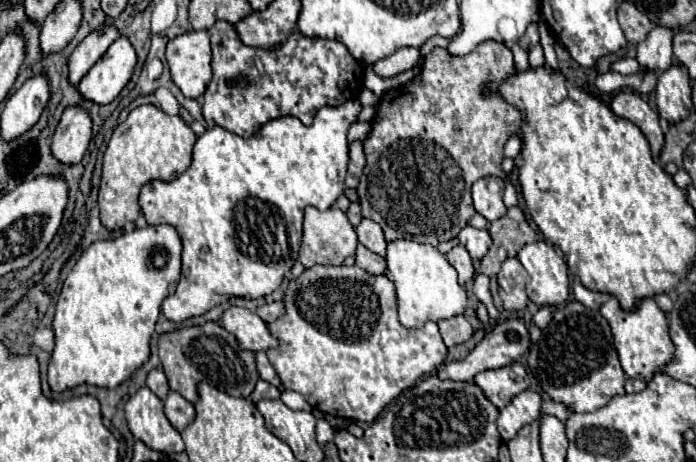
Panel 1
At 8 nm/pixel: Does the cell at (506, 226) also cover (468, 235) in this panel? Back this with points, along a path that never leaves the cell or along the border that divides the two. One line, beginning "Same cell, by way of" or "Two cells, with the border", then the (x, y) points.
Two cells, with the border (477, 263), (488, 253), (488, 250), (492, 247), (493, 244), (493, 240), (490, 236), (488, 228)

